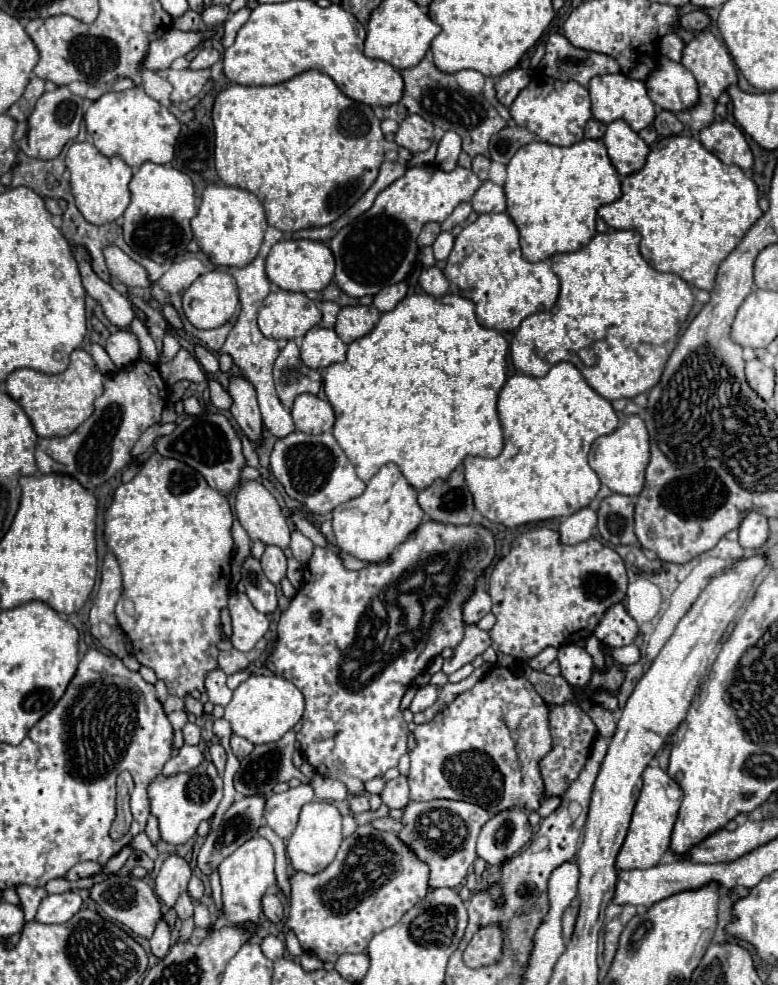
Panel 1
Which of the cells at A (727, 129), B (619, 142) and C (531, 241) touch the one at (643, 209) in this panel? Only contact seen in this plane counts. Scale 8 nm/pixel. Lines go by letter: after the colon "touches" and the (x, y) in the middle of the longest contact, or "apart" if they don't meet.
A: touches (719, 158)
B: touches (638, 169)
C: touches (612, 201)

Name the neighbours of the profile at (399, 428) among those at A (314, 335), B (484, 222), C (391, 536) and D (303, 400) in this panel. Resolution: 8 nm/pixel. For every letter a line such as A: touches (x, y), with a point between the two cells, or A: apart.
A: touches (340, 361)
B: touches (475, 313)
C: touches (401, 473)
D: touches (333, 412)

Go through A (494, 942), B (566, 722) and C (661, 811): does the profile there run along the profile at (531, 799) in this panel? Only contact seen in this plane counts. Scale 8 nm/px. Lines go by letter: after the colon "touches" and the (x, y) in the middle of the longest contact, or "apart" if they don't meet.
A: apart
B: touches (542, 780)
C: apart

